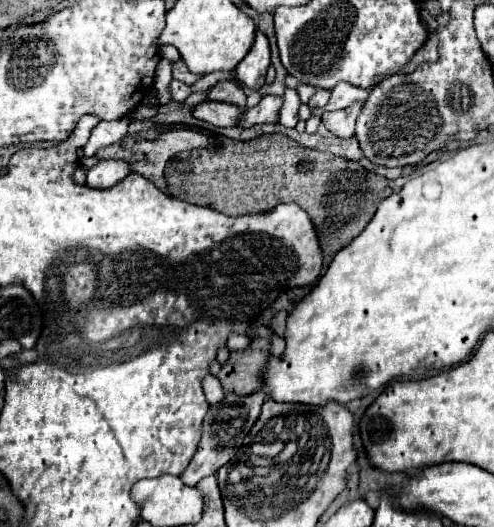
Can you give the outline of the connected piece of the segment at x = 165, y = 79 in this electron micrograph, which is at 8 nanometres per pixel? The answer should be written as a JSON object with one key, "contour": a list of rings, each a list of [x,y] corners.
{"contour":[[[161,57],[156,68],[154,87],[158,91],[160,105],[166,105],[171,101],[169,85],[172,80],[172,63]]]}

